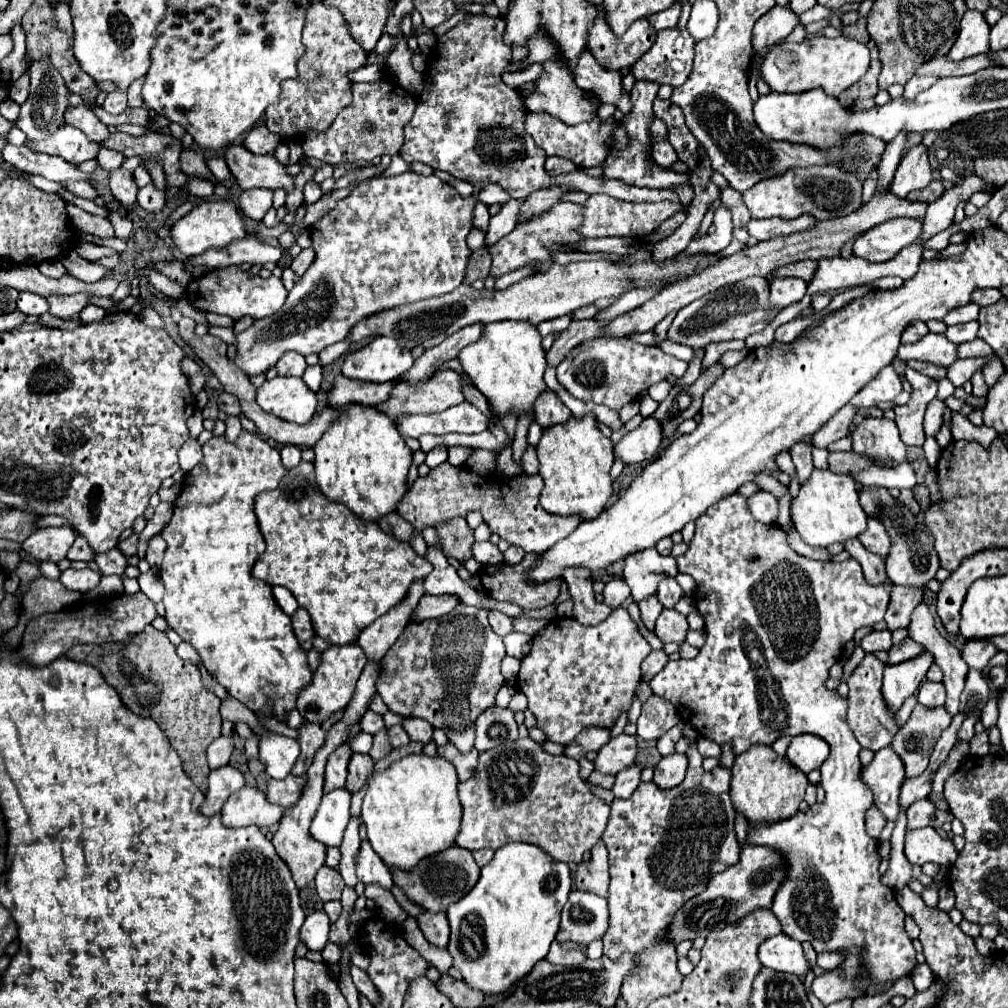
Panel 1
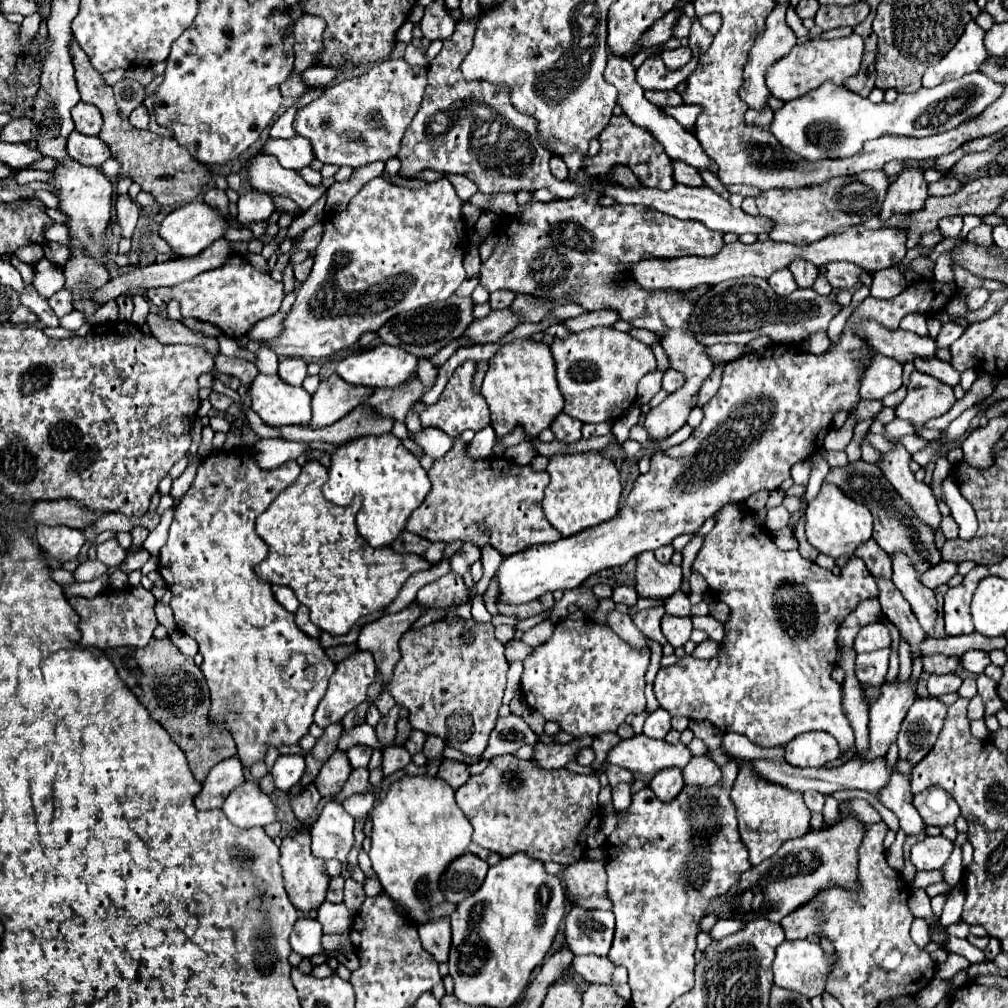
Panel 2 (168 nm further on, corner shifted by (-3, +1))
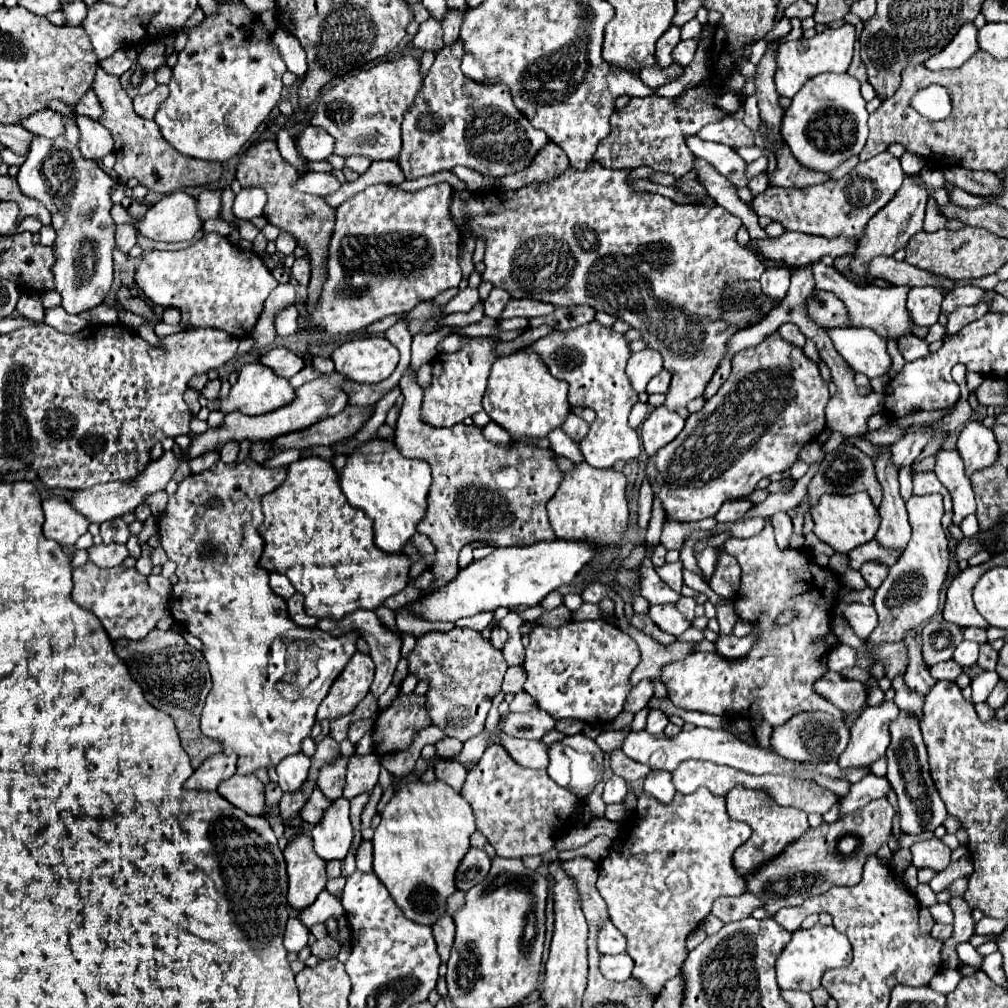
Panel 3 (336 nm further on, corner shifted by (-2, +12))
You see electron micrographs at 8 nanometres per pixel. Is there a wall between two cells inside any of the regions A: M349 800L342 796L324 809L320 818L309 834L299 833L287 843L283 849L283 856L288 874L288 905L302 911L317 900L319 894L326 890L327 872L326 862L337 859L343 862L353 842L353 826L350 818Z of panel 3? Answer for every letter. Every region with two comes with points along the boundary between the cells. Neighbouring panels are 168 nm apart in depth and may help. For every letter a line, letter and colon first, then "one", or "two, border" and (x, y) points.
A: two, border (309, 833), (312, 838), (312, 848), (325, 862)

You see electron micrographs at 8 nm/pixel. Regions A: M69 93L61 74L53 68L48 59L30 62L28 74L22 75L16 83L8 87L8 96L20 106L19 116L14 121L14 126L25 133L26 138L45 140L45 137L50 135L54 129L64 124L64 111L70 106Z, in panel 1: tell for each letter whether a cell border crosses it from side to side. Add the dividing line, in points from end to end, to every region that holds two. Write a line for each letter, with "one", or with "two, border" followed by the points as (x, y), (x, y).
A: two, border (29, 74), (28, 94), (21, 105)

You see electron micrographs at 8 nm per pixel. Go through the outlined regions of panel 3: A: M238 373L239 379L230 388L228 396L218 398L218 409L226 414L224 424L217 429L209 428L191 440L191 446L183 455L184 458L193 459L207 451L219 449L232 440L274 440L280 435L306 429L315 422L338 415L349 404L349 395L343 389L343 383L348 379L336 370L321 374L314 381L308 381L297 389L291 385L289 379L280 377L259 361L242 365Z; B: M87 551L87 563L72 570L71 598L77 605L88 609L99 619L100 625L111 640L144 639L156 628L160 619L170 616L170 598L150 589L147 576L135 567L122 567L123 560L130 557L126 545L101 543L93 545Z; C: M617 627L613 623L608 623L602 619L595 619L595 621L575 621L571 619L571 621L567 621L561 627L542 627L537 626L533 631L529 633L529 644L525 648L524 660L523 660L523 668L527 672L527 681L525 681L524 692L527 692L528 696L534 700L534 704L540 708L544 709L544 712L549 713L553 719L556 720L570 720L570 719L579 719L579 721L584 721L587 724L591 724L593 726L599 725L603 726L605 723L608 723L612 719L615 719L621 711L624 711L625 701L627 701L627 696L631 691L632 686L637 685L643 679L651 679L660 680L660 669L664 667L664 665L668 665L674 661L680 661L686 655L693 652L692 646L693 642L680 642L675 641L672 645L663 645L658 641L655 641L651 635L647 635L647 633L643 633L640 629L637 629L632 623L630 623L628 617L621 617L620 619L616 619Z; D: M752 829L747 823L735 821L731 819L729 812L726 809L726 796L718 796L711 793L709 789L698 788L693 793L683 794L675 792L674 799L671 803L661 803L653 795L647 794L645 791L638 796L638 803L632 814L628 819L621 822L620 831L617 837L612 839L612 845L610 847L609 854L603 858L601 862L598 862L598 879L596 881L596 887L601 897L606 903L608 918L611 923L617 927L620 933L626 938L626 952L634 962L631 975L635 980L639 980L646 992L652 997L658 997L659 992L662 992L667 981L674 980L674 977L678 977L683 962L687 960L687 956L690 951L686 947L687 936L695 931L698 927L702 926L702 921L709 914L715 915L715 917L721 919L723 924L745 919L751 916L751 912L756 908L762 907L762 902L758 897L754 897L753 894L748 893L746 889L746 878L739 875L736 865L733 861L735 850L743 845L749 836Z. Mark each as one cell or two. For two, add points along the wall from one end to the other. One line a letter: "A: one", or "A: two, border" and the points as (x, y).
A: two, border (296, 389), (290, 403), (271, 412), (247, 415), (237, 409), (225, 413)
B: two, border (88, 561), (102, 567), (121, 565)
C: two, border (617, 626), (634, 642), (639, 651), (640, 661), (630, 675), (630, 683), (632, 685)
D: two, border (746, 892), (739, 895), (719, 896), (712, 903), (711, 913)

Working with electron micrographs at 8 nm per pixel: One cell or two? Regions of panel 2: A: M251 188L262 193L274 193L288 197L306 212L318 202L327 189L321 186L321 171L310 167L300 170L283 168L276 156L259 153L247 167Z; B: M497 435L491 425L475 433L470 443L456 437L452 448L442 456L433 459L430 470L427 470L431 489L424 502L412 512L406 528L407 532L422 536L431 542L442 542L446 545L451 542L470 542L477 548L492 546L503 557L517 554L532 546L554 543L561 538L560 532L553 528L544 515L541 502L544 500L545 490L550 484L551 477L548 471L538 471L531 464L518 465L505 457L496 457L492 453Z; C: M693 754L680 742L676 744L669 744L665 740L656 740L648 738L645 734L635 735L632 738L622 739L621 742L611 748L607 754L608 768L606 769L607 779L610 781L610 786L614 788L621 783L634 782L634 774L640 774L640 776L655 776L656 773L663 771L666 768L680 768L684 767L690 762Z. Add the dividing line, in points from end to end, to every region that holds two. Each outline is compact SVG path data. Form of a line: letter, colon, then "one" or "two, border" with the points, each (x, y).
A: two, border (297, 171), (308, 183), (320, 185)
B: two, border (468, 443), (466, 451), (474, 458), (484, 458), (493, 455)
C: two, border (609, 765), (613, 763), (625, 767), (633, 774)

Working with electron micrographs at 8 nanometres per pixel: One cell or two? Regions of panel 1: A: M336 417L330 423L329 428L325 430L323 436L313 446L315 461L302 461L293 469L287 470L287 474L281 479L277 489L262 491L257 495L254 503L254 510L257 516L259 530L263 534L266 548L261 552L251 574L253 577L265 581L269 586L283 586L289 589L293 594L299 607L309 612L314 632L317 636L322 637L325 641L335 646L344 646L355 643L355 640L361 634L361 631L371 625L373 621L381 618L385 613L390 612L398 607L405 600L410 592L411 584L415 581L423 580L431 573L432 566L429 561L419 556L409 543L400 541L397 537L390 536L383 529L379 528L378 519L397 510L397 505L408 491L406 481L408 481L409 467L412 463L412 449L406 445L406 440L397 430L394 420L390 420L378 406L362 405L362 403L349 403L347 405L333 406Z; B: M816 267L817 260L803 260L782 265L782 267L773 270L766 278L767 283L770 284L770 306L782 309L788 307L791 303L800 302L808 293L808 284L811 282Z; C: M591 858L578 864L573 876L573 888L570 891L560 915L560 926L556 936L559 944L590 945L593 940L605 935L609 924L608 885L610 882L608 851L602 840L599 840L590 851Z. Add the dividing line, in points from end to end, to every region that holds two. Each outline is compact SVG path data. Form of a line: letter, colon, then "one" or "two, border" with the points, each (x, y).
A: two, border (313, 462), (317, 487), (327, 498), (345, 504), (365, 521), (377, 522)
B: two, border (808, 283), (797, 277), (780, 276), (771, 284)
C: two, border (573, 887), (582, 891), (599, 894), (605, 898)

